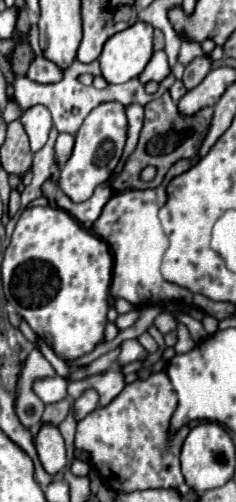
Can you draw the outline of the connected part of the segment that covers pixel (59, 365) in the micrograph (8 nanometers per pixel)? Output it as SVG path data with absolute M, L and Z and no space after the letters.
M38 340L38 342L40 342L40 348L42 348L44 358L52 364L54 372L56 372L60 377L68 378L70 376L70 368L66 366L66 362L64 362L64 360L60 360L60 358L52 352L52 348L48 348L48 344L46 344L46 342L42 342L42 340Z

